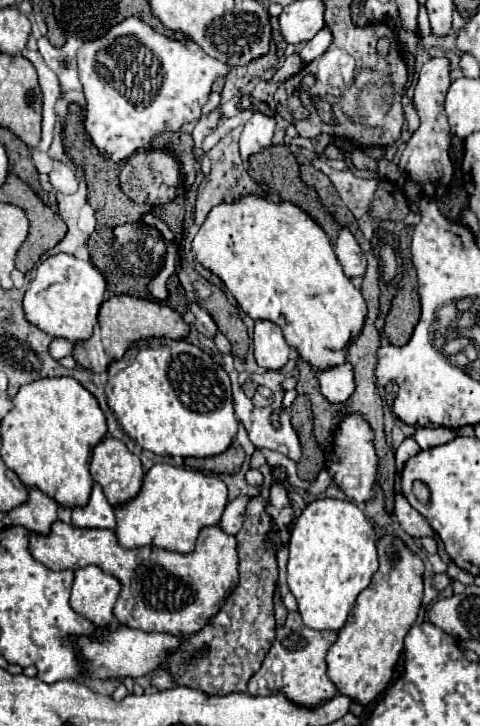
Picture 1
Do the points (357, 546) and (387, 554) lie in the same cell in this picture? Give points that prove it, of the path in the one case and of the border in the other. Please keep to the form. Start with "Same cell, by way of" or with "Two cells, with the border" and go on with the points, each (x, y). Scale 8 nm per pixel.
Two cells, with the border (344, 625), (348, 620), (348, 615), (358, 595), (370, 585), (374, 573), (378, 570), (377, 539)

